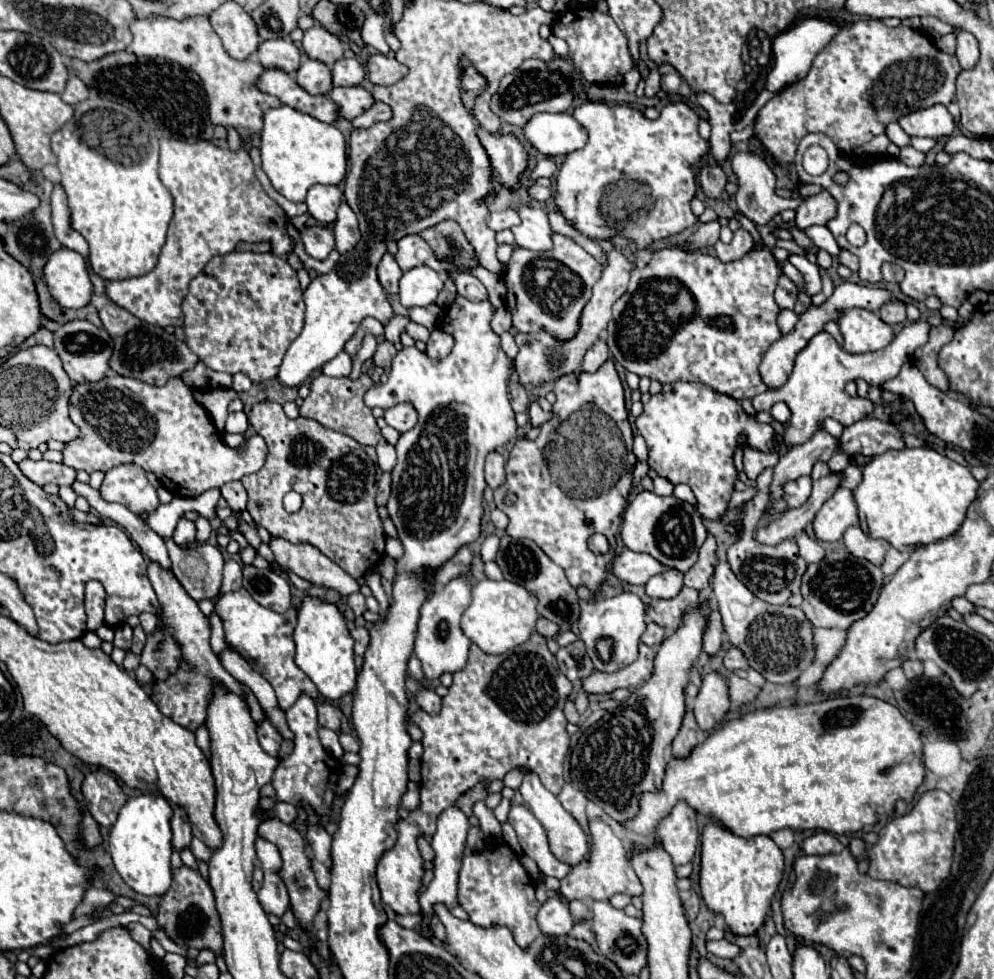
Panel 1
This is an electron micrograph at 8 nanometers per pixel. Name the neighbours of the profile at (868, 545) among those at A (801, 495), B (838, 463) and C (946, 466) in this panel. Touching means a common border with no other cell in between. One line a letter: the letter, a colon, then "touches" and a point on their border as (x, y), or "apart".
A: apart
B: apart
C: touches (873, 537)

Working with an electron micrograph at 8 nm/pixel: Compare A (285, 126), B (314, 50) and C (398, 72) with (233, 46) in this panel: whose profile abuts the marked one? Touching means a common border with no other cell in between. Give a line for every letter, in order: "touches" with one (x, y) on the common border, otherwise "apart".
A: apart
B: apart
C: apart

